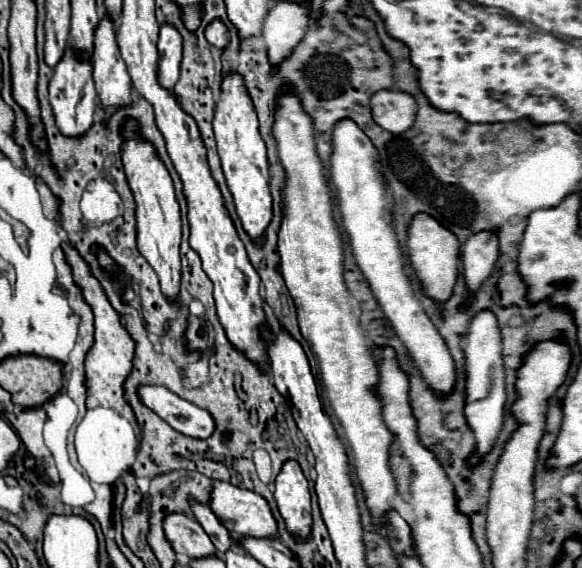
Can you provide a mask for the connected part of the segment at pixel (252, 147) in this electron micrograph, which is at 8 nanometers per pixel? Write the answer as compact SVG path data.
M229 74L221 82L221 94L213 118L213 130L227 186L233 194L237 216L243 224L243 230L249 234L253 242L263 244L267 226L273 218L273 198L269 192L269 164L267 164L265 142L259 134L257 114L243 86L243 78L239 74Z

